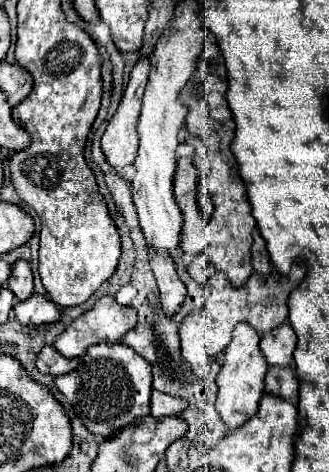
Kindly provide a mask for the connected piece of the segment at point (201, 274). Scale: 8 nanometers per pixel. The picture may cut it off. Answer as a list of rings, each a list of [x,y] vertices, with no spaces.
[[[192,263],[187,267],[190,276],[200,285],[206,285],[210,276],[215,274],[216,271],[209,271],[209,269],[193,268]]]

